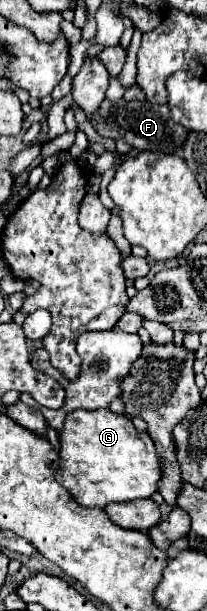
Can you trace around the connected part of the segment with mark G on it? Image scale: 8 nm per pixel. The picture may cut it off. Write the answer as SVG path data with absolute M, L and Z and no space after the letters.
M76 410L66 416L60 434L58 482L70 490L82 506L106 508L112 502L152 498L162 478L162 456L148 432L138 432L124 414L106 410Z

